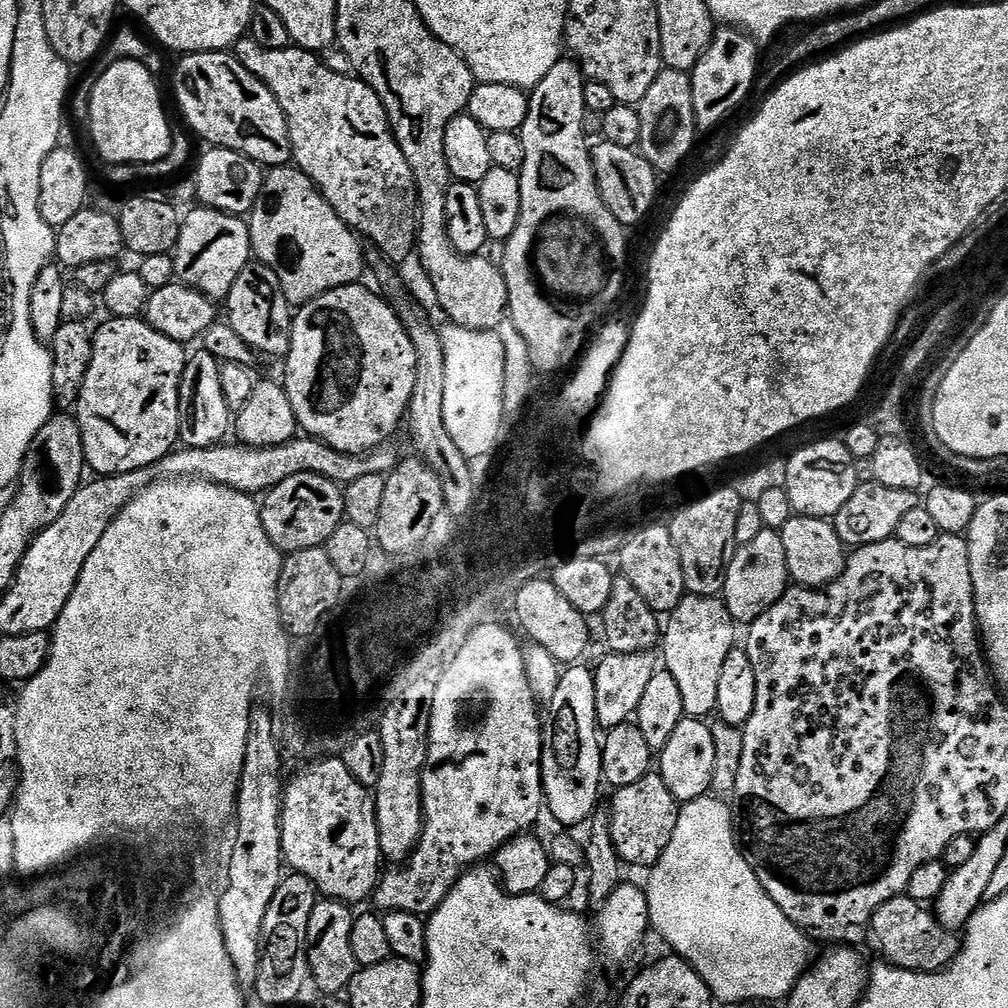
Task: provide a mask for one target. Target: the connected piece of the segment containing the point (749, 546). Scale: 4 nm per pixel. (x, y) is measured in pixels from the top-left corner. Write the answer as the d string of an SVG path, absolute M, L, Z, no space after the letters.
M760 530L753 540L748 540L745 544L743 541L737 547L736 554L728 567L722 599L730 610L732 619L741 625L748 626L779 602L789 587L786 546L782 546L779 531Z

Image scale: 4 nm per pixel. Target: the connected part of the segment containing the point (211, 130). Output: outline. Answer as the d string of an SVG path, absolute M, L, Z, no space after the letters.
M189 52L179 57L180 65L176 68L176 100L180 103L180 112L184 120L209 145L218 148L229 148L249 156L261 166L269 169L283 168L293 163L292 139L288 119L274 94L264 83L242 62L238 62L235 55L223 52Z

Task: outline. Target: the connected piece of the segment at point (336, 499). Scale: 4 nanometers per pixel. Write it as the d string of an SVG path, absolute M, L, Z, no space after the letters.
M294 474L263 497L260 517L274 546L291 554L327 545L330 534L345 523L341 485L318 474Z

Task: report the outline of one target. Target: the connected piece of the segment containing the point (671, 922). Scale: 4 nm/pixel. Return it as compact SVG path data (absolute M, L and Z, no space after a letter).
M709 794L707 796L700 796L697 800L689 800L681 807L678 826L674 830L674 838L670 838L670 846L666 846L662 858L651 869L652 877L648 880L648 901L646 901L648 919L651 927L655 931L657 928L660 931L661 938L672 947L669 949L675 955L684 959L702 978L702 982L706 982L706 986L712 992L713 1001L717 1005L740 1004L743 1000L783 1001L786 994L794 990L794 986L803 978L805 972L808 971L813 963L813 941L807 932L803 932L794 922L790 922L790 918L786 918L786 914L782 914L782 910L778 910L774 898L770 898L770 894L766 894L762 882L756 876L756 871L748 863L748 857L744 855L741 845L738 843L738 832L734 827L734 820L732 824L732 812L724 804L727 803L723 799Z

